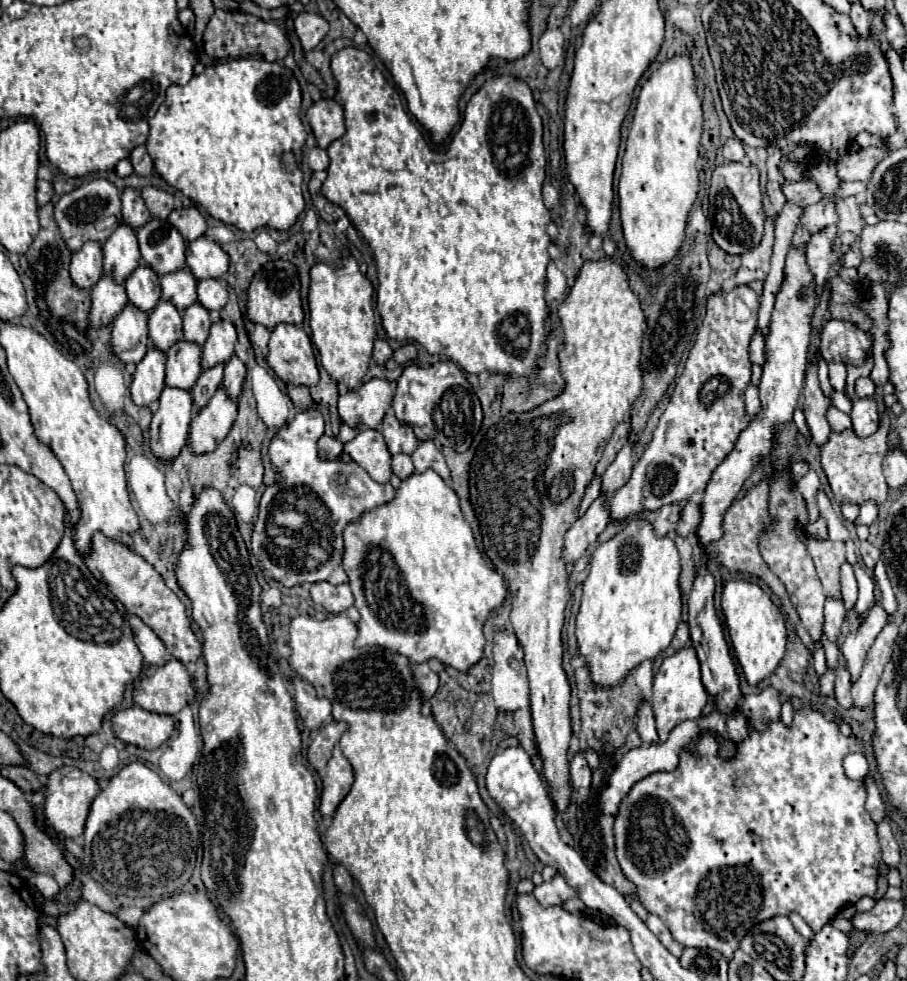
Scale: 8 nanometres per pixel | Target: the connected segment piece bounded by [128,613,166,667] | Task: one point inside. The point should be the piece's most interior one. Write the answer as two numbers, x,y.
149,643

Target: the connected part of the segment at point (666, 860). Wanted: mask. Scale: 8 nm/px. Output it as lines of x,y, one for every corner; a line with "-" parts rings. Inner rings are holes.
800,709
794,725
786,727
782,721
774,721
768,725
764,733
752,733
746,741
736,747
736,757
732,761
724,761
718,755
718,743
712,735
704,735
698,743
700,757
694,757
688,751
682,751
680,765
672,773
652,773
640,779
628,795
622,799
618,813
614,815
614,837
616,837
616,855
622,867
622,873
636,885
638,899
646,907
648,913
658,915
670,929
672,937
684,947
712,947
724,953
726,959
732,959
732,953
738,949
744,933
766,921
774,915
788,915
796,911
802,919
812,927
812,931
822,929
842,907
854,905
860,897
868,895
874,897
876,893
876,879
878,879
878,865
882,861
880,843
876,837
876,823
864,811
866,789
862,781
852,781
844,775
842,759
848,753
862,751
862,743
850,735
844,737
836,723
826,721
822,713
812,709

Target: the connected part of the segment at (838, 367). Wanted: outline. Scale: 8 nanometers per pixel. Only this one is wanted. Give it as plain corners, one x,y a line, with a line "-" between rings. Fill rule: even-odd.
830,361
828,363
828,371
830,371
830,383
836,391
844,391
846,387
846,367
838,361

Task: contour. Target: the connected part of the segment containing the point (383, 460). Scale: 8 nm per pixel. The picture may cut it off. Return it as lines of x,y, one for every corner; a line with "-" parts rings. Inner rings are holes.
362,429
352,441
344,443
344,453
348,453
352,461
364,467
374,481
386,483
390,479
392,455
384,445
384,437
376,429

